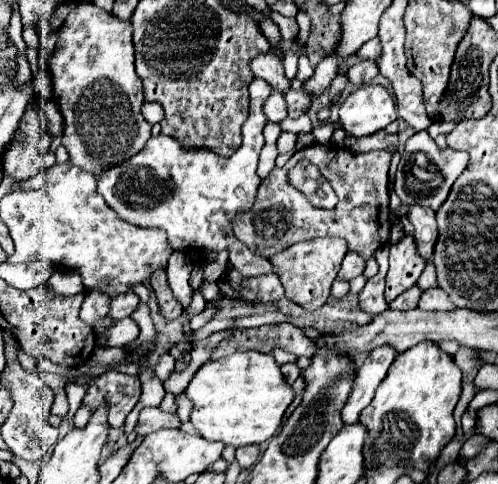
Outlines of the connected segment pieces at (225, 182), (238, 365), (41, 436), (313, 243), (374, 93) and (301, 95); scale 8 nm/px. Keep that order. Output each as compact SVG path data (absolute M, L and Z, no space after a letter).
M262 78L252 80L252 84L250 84L250 116L248 116L246 124L242 126L244 140L242 140L242 146L230 158L218 156L208 148L184 148L180 144L180 140L166 136L166 134L158 134L158 136L152 136L148 140L148 144L144 146L144 150L138 152L134 158L126 160L124 164L120 164L116 168L106 170L98 176L100 196L128 224L136 224L142 228L162 228L168 234L168 242L170 242L172 250L188 252L188 254L192 252L192 254L196 254L196 260L200 260L208 252L220 252L220 248L226 248L230 254L228 256L230 266L234 270L238 270L244 278L272 274L274 268L268 258L252 254L244 244L240 244L240 240L236 240L236 236L232 236L232 220L238 214L250 212L252 204L256 202L256 192L260 186L260 178L256 174L256 164L258 164L260 150L264 146L262 128L268 122L266 116L262 114L262 102L264 102L264 98L268 98L270 92L272 92L272 88L266 80L262 80Z
M254 350L208 360L194 372L182 394L194 404L190 422L200 436L206 440L220 440L234 448L260 444L276 434L286 408L294 400L292 388L282 378L274 356Z
M16 362L10 368L4 368L2 378L6 380L6 386L14 398L14 408L6 422L2 424L2 438L8 444L8 448L14 452L14 456L36 462L40 460L56 442L58 442L58 428L50 426L50 410L54 404L54 394L42 380L40 372L26 372L22 366Z
M316 238L316 240L308 240L308 242L296 242L296 244L288 246L286 250L278 252L276 256L272 256L270 260L286 288L286 296L290 300L298 302L306 310L316 310L330 296L332 282L338 276L338 270L340 270L340 264L342 264L342 258L346 256L346 252L348 252L348 248L346 248L344 240L340 240L340 238Z
M368 84L352 92L340 106L342 128L352 136L368 136L396 120L394 96L382 84Z
M288 88L284 92L284 100L286 100L286 106L288 106L288 118L298 118L298 116L306 114L306 110L310 106L310 98L304 90Z

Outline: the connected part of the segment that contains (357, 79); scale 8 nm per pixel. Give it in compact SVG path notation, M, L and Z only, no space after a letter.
M362 60L348 68L348 80L352 84L368 84L378 74L378 66L374 60Z

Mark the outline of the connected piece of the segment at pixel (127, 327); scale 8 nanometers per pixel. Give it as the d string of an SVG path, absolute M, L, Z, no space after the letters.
M124 318L120 320L116 326L108 328L106 338L108 338L108 346L126 346L132 340L136 340L140 334L138 324L132 318Z

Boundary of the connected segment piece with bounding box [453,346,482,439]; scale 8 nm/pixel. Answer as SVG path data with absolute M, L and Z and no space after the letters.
M464 346L454 354L454 358L456 358L456 364L462 370L462 396L460 396L460 400L458 400L458 404L456 404L453 412L456 422L455 438L460 439L463 436L461 418L464 410L466 410L466 406L468 406L468 402L476 394L476 390L474 390L474 376L476 376L476 372L478 372L482 362L476 358L476 352L472 352L472 348L464 348Z

